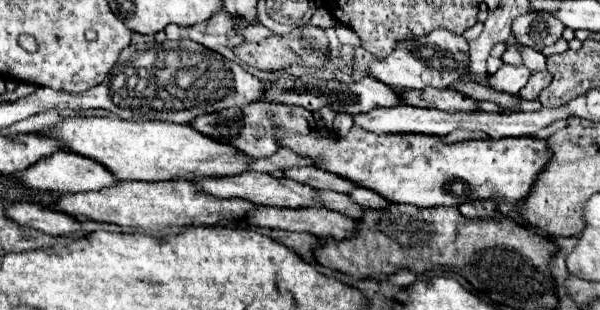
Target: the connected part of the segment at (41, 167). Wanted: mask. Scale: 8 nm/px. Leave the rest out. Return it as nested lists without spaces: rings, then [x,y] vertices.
[[[64,150],[38,160],[30,168],[18,172],[16,178],[28,188],[54,190],[54,192],[88,192],[88,190],[102,190],[106,186],[116,184],[116,178],[106,168],[102,168],[102,164],[96,164],[94,160],[88,160],[74,152],[64,152]]]

